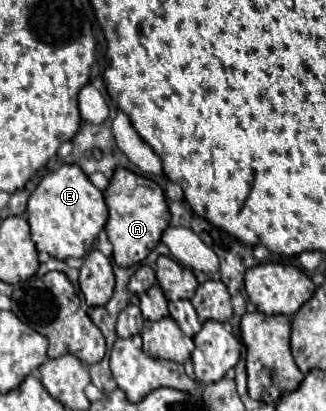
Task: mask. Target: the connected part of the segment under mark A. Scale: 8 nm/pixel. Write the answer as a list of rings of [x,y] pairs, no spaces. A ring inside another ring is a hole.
[[[116,168],[108,188],[104,190],[104,200],[110,212],[104,230],[114,246],[114,262],[122,268],[142,262],[150,254],[150,250],[160,242],[162,232],[170,224],[170,212],[164,190],[150,178],[138,176],[126,168]]]

